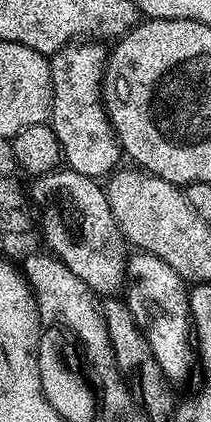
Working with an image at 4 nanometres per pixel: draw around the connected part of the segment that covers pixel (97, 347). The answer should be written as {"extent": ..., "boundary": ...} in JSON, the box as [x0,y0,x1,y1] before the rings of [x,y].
{"extent":[22,252,116,370],"boundary":[[[48,252],[43,253],[26,255],[24,266],[22,265],[22,273],[36,298],[41,323],[50,326],[56,318],[70,328],[80,340],[87,358],[85,361],[92,368],[95,369],[100,365],[104,366],[104,370],[108,370],[108,366],[116,366],[109,328],[99,301],[95,300],[97,298],[95,291],[92,291],[84,280],[73,274],[59,258]]]}

